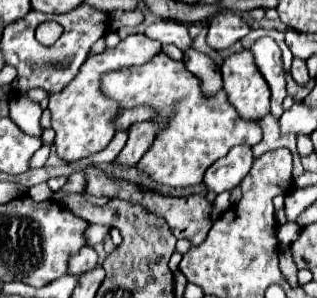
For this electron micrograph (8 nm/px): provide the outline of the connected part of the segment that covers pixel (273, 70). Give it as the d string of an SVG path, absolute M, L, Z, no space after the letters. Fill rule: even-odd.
M272 37L258 39L250 51L254 53L256 65L272 89L272 111L270 113L274 115L274 119L280 119L280 115L284 113L282 99L286 97L286 79L284 79L286 71L282 67L282 51Z

